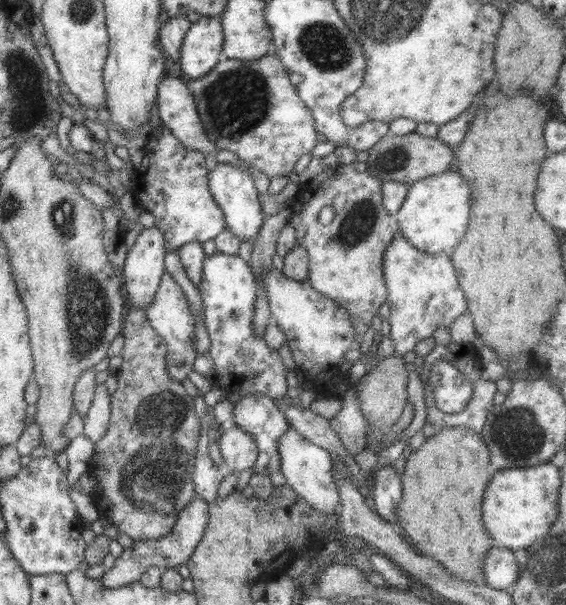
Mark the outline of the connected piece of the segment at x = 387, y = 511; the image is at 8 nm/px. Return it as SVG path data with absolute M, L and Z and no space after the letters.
M385 465L374 478L374 491L370 494L370 504L380 518L397 528L396 512L402 500L401 478L393 466Z

